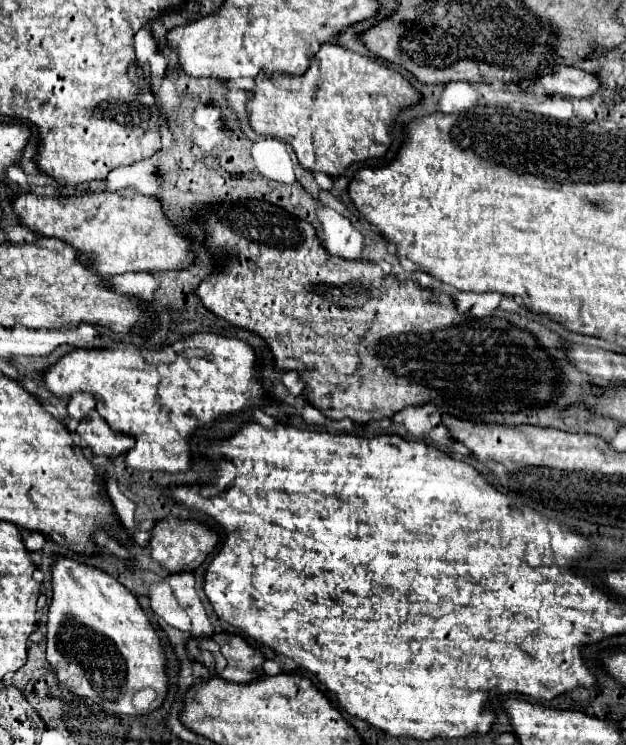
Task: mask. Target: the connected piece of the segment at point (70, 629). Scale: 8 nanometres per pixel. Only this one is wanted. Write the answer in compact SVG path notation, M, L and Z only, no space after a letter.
M58 559L52 565L52 577L54 577L52 579L54 597L48 611L46 659L54 669L58 681L74 695L92 699L94 703L98 703L108 711L126 715L136 715L132 695L144 687L152 687L158 693L156 707L152 707L152 711L158 709L164 703L168 691L166 653L136 597L114 577L84 563L76 563L74 559Z

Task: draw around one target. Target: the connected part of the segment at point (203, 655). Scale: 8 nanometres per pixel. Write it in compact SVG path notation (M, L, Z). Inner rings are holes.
M218 633L212 639L216 639L220 647L220 657L216 659L214 653L202 649L200 639L196 639L194 657L198 663L208 667L214 675L234 683L250 683L262 677L262 665L266 657L258 649L252 649L242 637L230 633Z

